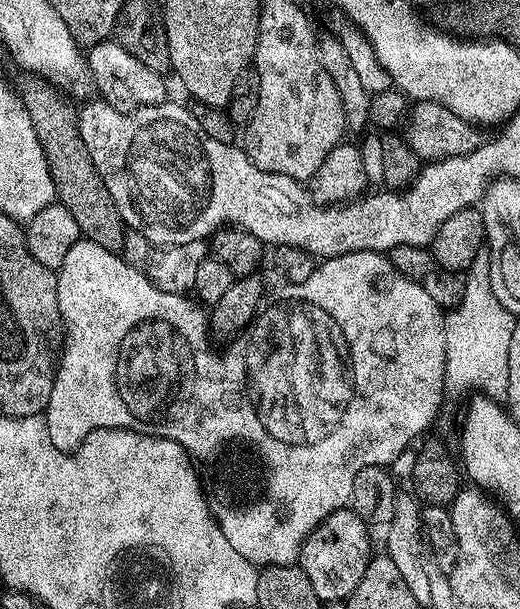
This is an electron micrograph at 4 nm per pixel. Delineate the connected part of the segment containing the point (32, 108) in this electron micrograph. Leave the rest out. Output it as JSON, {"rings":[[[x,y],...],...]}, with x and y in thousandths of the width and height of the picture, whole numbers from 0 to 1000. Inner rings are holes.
{"rings":[[[69,141],[77,143],[46,156],[46,171],[58,195],[65,199],[96,291],[108,305],[112,332],[135,350],[135,356],[142,356],[142,363],[150,363],[160,391],[181,396],[181,402],[196,402],[196,409],[206,412],[237,414],[242,406],[242,368],[227,350],[227,337],[219,337],[212,317],[200,307],[192,286],[181,278],[173,251],[154,225],[148,184],[137,182],[98,141]]]}

